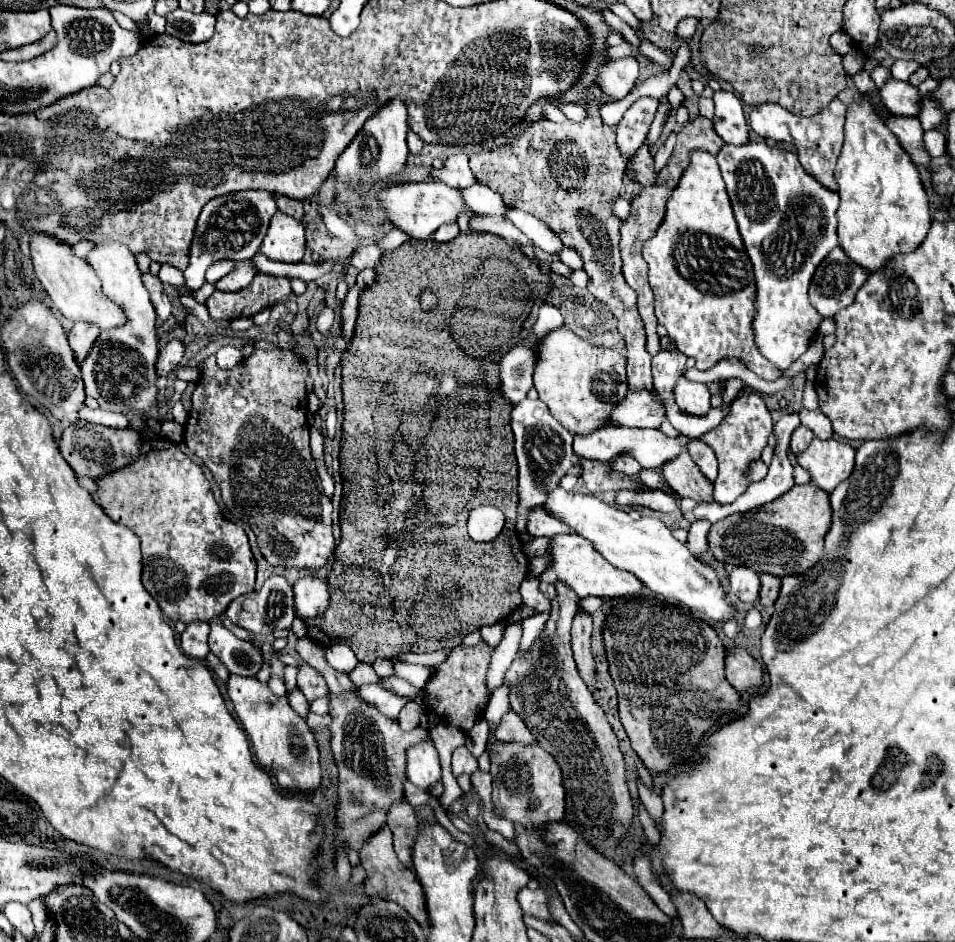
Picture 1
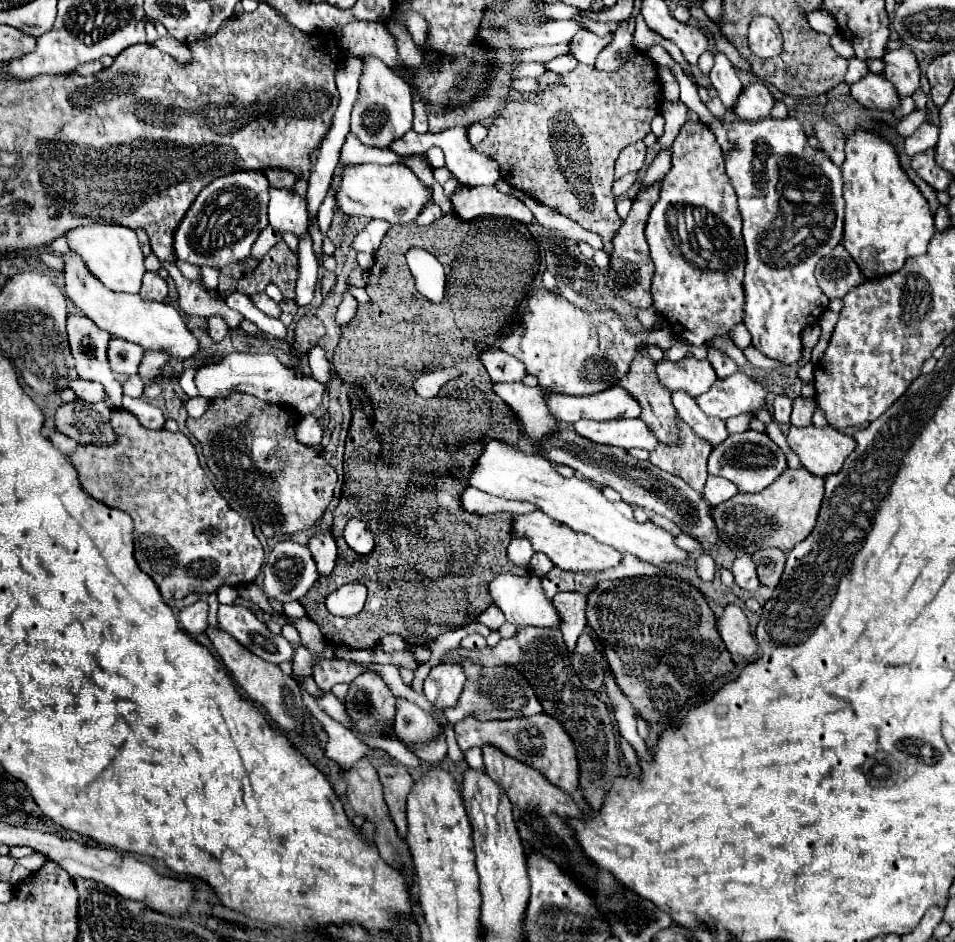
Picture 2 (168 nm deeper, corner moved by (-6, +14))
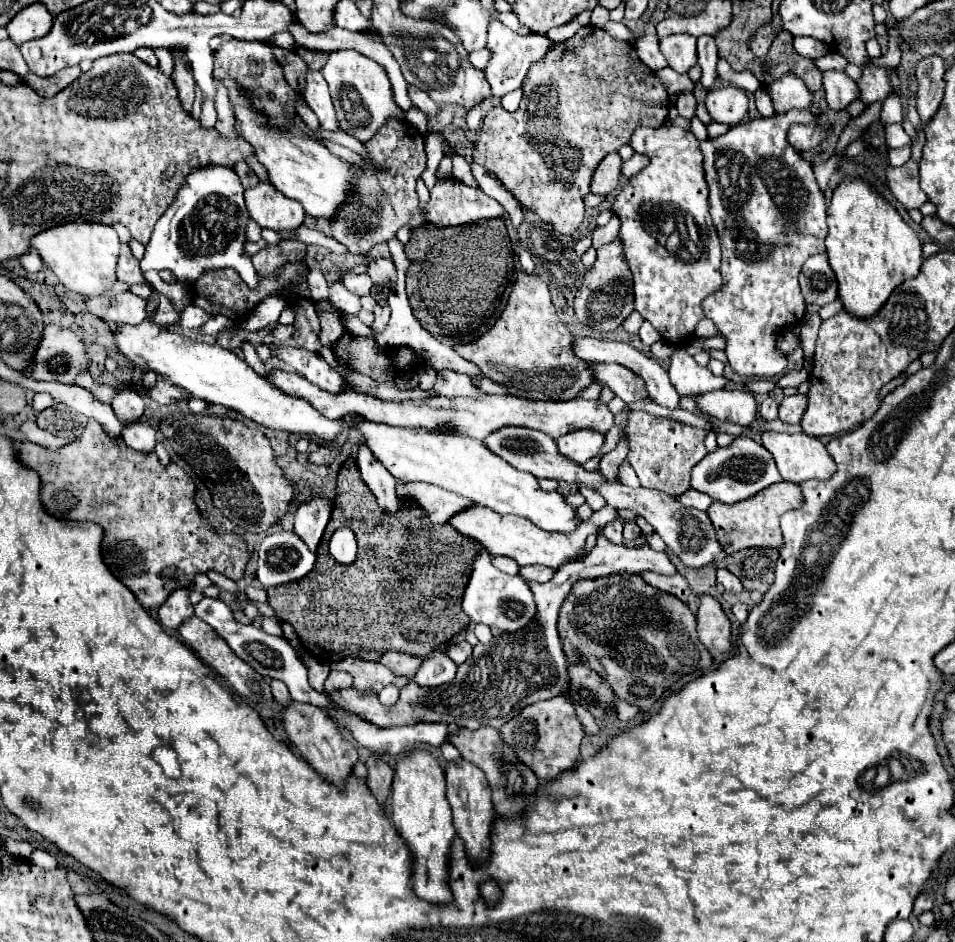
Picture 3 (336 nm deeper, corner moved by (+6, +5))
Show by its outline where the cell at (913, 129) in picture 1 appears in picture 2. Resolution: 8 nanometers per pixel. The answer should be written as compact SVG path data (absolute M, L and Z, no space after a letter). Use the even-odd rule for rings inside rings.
M868 72L864 78L860 78L858 82L854 82L850 86L850 96L866 106L866 108L874 108L874 110L892 110L900 104L896 90L892 88L892 84L888 84L888 80L884 80L884 76L880 74L872 74Z

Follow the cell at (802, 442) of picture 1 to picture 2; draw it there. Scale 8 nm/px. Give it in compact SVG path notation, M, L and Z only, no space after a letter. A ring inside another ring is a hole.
M804 396L794 398L794 404L792 404L792 424L794 426L808 426L808 424L812 424L814 410L816 410L814 398L804 398Z

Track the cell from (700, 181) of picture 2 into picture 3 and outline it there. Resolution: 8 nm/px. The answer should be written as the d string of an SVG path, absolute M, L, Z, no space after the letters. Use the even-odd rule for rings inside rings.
M676 125L658 129L640 127L632 135L630 145L636 153L644 153L650 157L650 165L638 175L630 177L630 183L624 187L624 191L616 197L612 205L614 213L618 213L622 221L618 237L624 243L624 257L634 275L634 307L646 321L654 325L662 339L678 345L686 337L692 337L696 325L704 319L704 297L710 297L722 285L722 251L708 209L708 185L704 181L702 153L694 133Z

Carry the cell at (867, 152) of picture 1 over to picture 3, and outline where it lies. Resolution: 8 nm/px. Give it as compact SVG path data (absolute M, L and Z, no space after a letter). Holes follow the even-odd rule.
M844 177L836 185L828 207L828 229L828 261L838 279L838 293L844 309L856 317L872 317L886 303L894 287L916 277L924 261L916 231L860 177Z

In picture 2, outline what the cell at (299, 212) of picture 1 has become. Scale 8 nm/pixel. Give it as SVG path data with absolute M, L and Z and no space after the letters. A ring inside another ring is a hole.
M266 168L264 176L268 178L272 188L286 188L292 190L294 182L296 182L296 174L286 170L286 168Z

